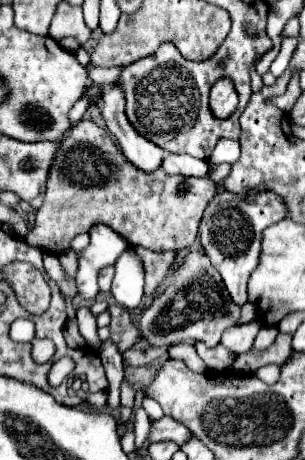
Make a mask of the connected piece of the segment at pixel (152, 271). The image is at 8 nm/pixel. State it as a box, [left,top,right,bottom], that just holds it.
[134,248,174,294]

